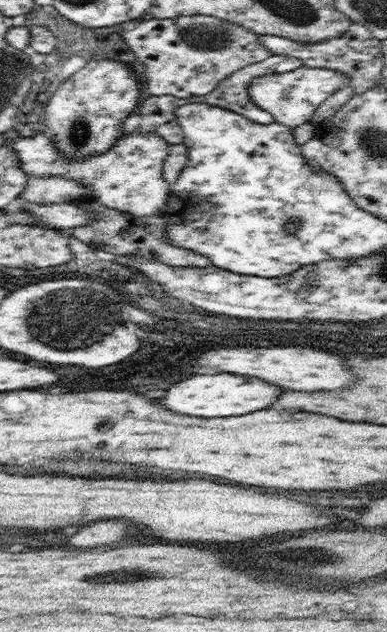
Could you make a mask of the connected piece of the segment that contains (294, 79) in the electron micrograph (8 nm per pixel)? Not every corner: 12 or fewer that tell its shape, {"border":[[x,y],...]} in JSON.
{"border":[[303,66],[253,77],[249,96],[295,128],[345,85],[345,73]]}

